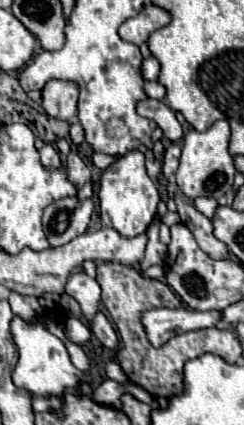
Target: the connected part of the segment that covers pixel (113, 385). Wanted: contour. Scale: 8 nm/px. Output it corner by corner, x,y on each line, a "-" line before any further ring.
104,380
96,390
94,390
94,400
106,406
114,406
114,408
122,408
122,394
130,394
140,402
154,402
154,398
138,384
126,380
126,382
114,382
114,380

